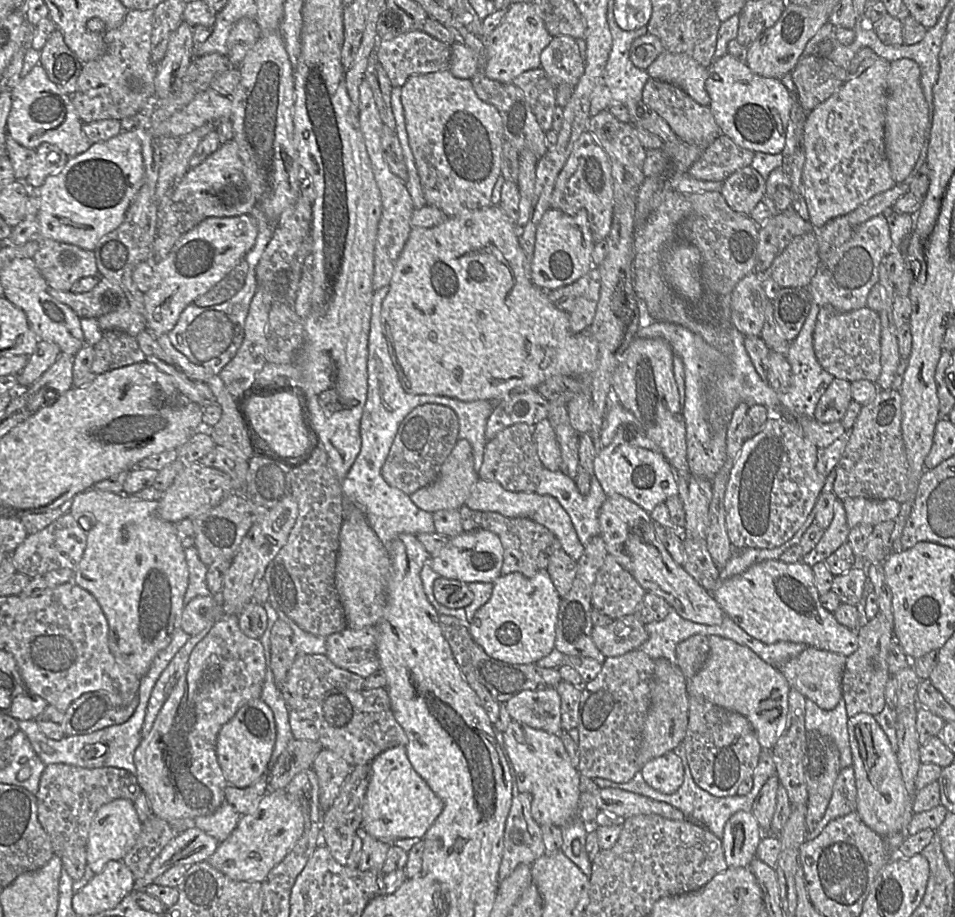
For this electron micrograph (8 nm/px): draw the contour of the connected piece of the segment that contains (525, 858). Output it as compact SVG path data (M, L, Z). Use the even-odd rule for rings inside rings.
M519 793L512 799L503 836L499 884L519 864L532 865L545 853L542 828L531 815L530 802L530 796L526 793Z

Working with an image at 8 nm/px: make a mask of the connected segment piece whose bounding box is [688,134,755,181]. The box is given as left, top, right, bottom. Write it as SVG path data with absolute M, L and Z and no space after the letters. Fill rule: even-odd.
M722 134L705 148L688 173L703 181L724 181L737 170L749 166L754 154Z

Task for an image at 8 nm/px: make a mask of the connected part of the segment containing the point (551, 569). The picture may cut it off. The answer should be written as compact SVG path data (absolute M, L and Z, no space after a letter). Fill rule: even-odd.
M556 538L551 546L553 553L547 571L556 590L563 598L572 588L577 573L577 561L564 551Z

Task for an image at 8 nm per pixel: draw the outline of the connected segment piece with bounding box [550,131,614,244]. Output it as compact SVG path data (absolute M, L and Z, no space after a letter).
M584 132L576 141L565 165L560 171L551 195L550 209L575 215L585 209L593 241L599 243L610 234L614 215L614 188L610 159L597 139Z

